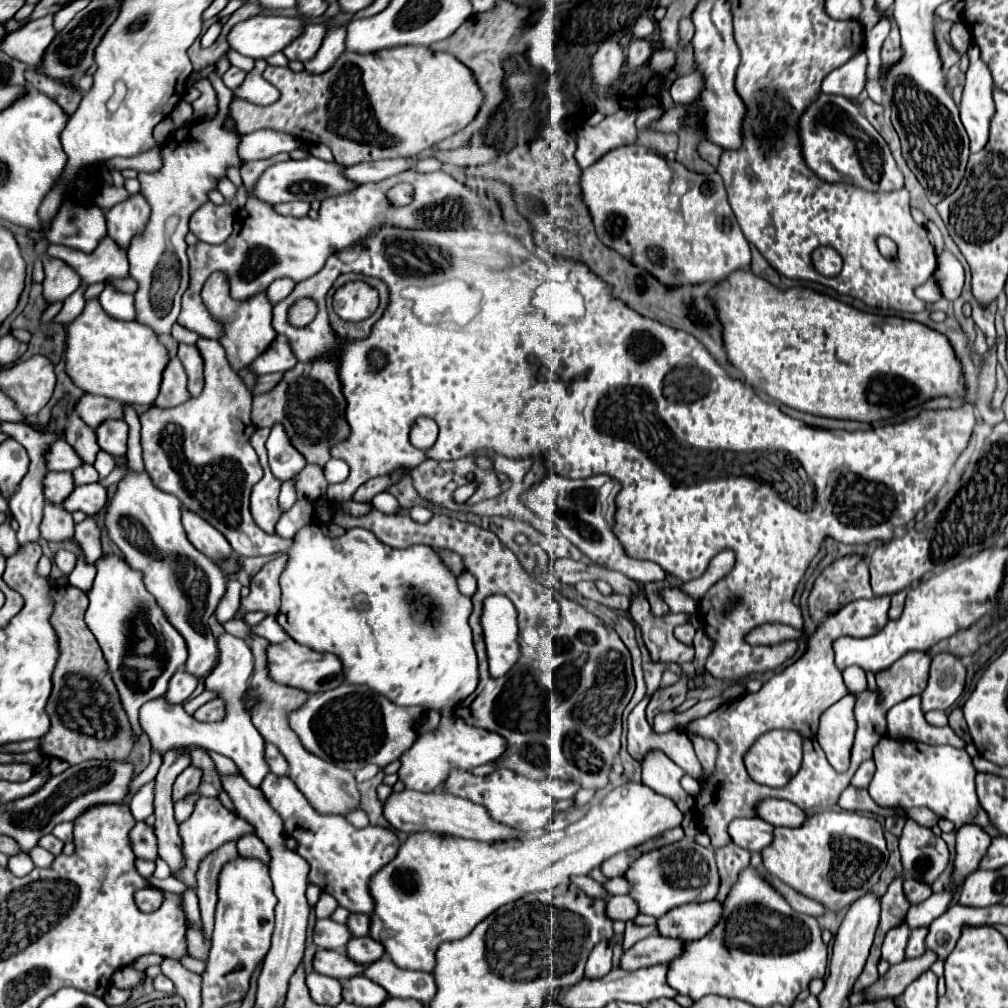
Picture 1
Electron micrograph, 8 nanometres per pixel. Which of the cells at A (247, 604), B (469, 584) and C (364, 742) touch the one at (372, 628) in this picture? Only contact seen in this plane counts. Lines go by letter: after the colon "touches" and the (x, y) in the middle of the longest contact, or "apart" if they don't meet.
A: touches (279, 584)
B: touches (460, 591)
C: touches (384, 695)

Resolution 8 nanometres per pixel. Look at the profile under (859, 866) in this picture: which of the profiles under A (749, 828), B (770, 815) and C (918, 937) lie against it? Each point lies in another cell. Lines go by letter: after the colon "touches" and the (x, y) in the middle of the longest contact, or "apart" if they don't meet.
A: touches (771, 841)
B: touches (792, 827)
C: apart

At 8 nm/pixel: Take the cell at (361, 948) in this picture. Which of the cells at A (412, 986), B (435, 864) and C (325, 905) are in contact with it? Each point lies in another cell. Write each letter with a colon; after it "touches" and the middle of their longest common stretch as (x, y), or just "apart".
A: touches (374, 961)
B: touches (379, 942)
C: apart

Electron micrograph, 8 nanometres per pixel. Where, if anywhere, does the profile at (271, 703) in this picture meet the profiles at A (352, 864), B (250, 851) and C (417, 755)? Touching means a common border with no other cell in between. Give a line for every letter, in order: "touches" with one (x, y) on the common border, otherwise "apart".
A: touches (310, 803)
B: apart
C: apart

